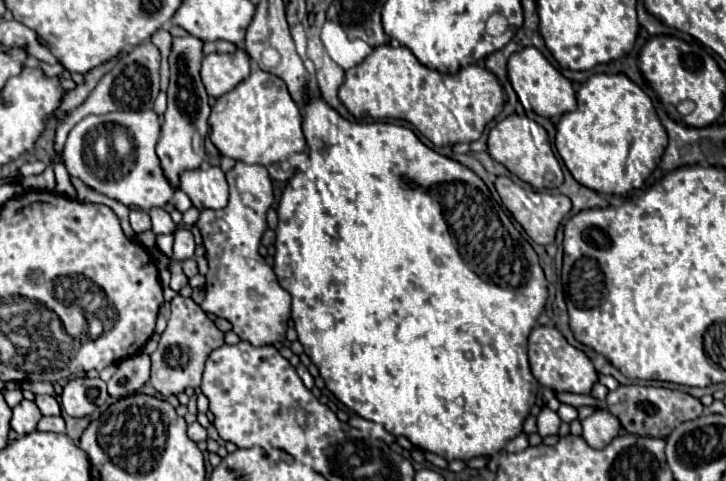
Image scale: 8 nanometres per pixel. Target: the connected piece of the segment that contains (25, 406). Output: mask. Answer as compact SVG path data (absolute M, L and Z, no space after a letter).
M21 400L15 408L13 408L13 418L11 418L11 428L17 432L17 434L29 434L35 430L37 422L41 420L41 412L37 408L35 402L29 402L29 400Z

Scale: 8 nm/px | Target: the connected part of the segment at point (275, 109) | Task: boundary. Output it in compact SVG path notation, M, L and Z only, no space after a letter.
M259 68L237 88L217 98L209 116L209 138L223 156L263 166L283 162L307 147L299 106L293 102L285 82Z

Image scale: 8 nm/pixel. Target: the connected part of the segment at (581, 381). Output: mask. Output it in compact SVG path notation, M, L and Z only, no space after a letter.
M537 326L529 336L529 366L533 376L545 388L555 392L573 392L573 394L589 394L593 384L597 382L597 372L593 362L577 348L573 348L555 328Z

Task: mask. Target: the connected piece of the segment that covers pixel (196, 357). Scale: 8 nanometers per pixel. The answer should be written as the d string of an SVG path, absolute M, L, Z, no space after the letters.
M175 296L171 300L171 318L165 332L161 334L159 348L151 354L151 384L163 396L177 396L185 388L199 388L205 360L213 350L225 344L223 332L215 326L213 320L201 310L193 298Z

